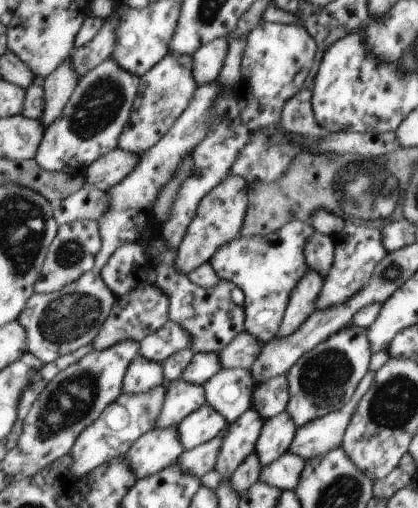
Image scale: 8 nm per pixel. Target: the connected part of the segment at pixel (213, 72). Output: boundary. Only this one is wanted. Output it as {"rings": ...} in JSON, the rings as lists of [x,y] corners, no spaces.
{"rings":[[[219,37],[204,44],[192,54],[194,79],[199,85],[218,78],[228,53],[229,43],[228,37]]]}

